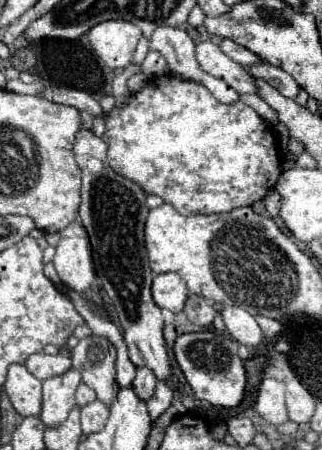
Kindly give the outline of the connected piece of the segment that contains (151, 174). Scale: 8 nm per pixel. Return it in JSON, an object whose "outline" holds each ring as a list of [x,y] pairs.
{"outline":[[[175,76],[153,78],[143,90],[133,94],[125,106],[115,106],[107,118],[103,142],[107,142],[107,162],[117,174],[131,178],[145,194],[163,198],[183,216],[221,214],[253,206],[257,200],[265,198],[281,174],[281,158],[273,128],[259,118],[253,108],[241,100],[235,104],[221,104],[205,86]]]}

